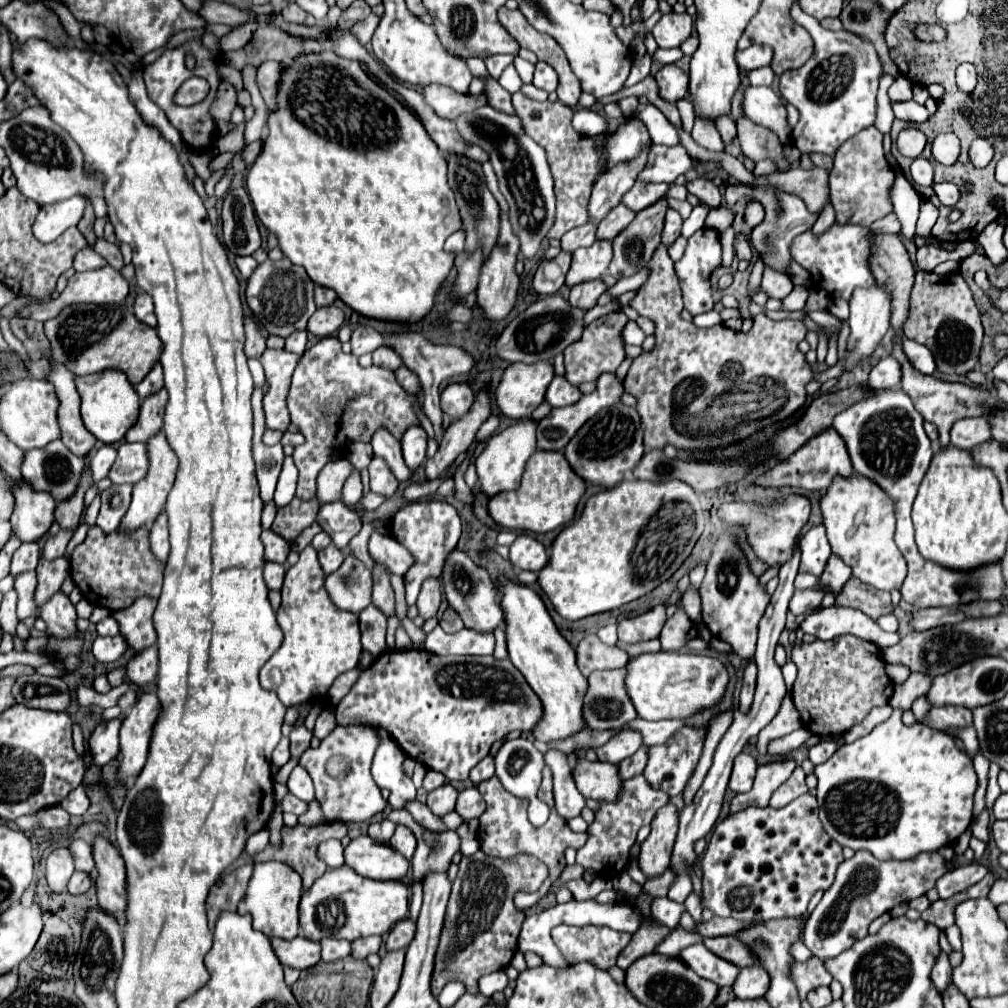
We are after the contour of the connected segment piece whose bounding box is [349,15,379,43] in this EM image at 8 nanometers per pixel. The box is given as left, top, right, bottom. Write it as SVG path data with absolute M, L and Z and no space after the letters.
M369 15L365 21L355 23L355 25L349 29L349 33L353 33L353 37L357 37L361 43L363 43L363 41L369 41L369 39L371 39L371 31L373 31L375 25L377 25L377 19L379 19L379 17Z

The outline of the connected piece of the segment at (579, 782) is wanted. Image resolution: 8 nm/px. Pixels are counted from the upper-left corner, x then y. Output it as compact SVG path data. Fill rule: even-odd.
M583 755L577 757L573 767L573 781L583 797L613 801L621 791L621 779L617 765L587 761Z

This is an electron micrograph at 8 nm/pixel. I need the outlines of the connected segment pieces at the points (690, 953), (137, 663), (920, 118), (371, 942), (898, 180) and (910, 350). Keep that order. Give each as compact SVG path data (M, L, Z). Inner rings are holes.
M703 943L691 945L679 953L679 959L685 961L697 975L713 981L719 987L731 987L737 979L739 967L729 965L729 961L717 957L709 949L705 949Z
M149 647L127 663L127 677L141 689L149 689L157 677L157 647Z
M897 101L897 103L891 103L893 107L893 113L897 119L903 119L903 121L911 121L911 123L923 123L929 113L923 105L915 103L915 101Z
M365 937L361 941L353 941L353 957L355 959L365 959L371 953L377 953L381 947L383 939L381 937Z
M899 171L893 183L893 189L889 193L891 205L893 205L893 213L897 215L897 219L901 221L901 233L909 239L913 239L915 235L915 221L919 215L919 203L921 197L919 193L913 189L913 185L905 179L905 175Z
M905 339L903 341L903 351L907 355L907 359L911 361L911 365L919 371L919 373L925 373L925 375L931 375L937 367L935 367L935 361L933 361L933 355L929 353L929 349L925 349L925 345L917 343L917 341L909 341Z

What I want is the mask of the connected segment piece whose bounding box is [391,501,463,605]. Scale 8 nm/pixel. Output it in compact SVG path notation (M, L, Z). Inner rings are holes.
M447 501L415 503L415 505L409 505L409 507L401 509L399 513L395 513L395 517L391 519L391 535L395 537L397 543L401 543L413 555L413 565L403 575L409 605L415 603L415 599L419 595L419 589L421 589L425 579L441 575L443 559L457 545L457 541L461 537L461 531L463 531L463 527L461 527L459 513Z

